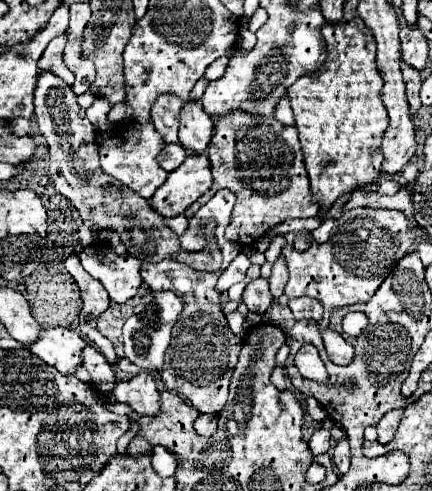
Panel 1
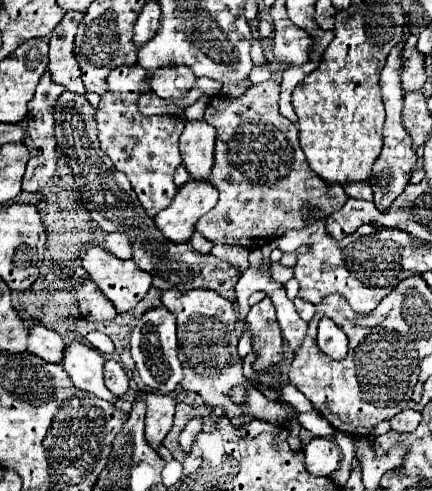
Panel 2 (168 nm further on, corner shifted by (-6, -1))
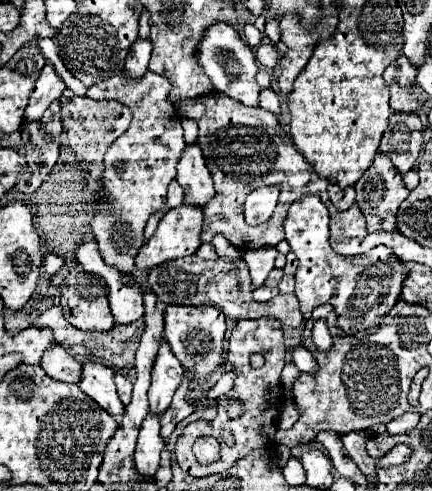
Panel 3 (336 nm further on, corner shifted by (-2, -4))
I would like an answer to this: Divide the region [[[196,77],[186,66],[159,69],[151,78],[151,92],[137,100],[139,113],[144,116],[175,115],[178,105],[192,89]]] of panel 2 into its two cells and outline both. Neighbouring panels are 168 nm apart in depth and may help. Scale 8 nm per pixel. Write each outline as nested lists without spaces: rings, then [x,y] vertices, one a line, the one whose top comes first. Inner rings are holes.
[[[186,66],[159,69],[151,78],[150,88],[155,96],[180,104],[189,89],[192,89],[196,77]]]
[[[155,93],[141,94],[137,100],[139,113],[144,116],[170,114],[175,115],[177,103],[163,100],[155,96]]]

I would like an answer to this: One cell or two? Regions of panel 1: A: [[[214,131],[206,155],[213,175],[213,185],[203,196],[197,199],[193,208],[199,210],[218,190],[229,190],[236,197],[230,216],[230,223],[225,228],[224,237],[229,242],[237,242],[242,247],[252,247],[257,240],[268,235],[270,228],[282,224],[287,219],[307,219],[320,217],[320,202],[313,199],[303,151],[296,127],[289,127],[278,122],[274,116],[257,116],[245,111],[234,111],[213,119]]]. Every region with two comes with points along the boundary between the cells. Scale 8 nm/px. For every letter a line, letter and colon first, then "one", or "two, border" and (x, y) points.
A: one

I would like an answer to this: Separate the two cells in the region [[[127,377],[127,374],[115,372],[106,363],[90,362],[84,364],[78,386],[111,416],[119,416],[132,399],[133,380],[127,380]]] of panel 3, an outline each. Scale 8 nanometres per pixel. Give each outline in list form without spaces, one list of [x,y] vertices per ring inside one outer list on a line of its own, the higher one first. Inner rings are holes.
[[[90,362],[84,364],[82,379],[78,382],[79,389],[111,416],[123,414],[126,407],[117,393],[114,382],[116,373],[106,363]]]
[[[122,372],[116,373],[116,376],[114,376],[118,396],[124,406],[130,404],[132,399],[133,380],[127,380],[127,377],[129,376]]]

